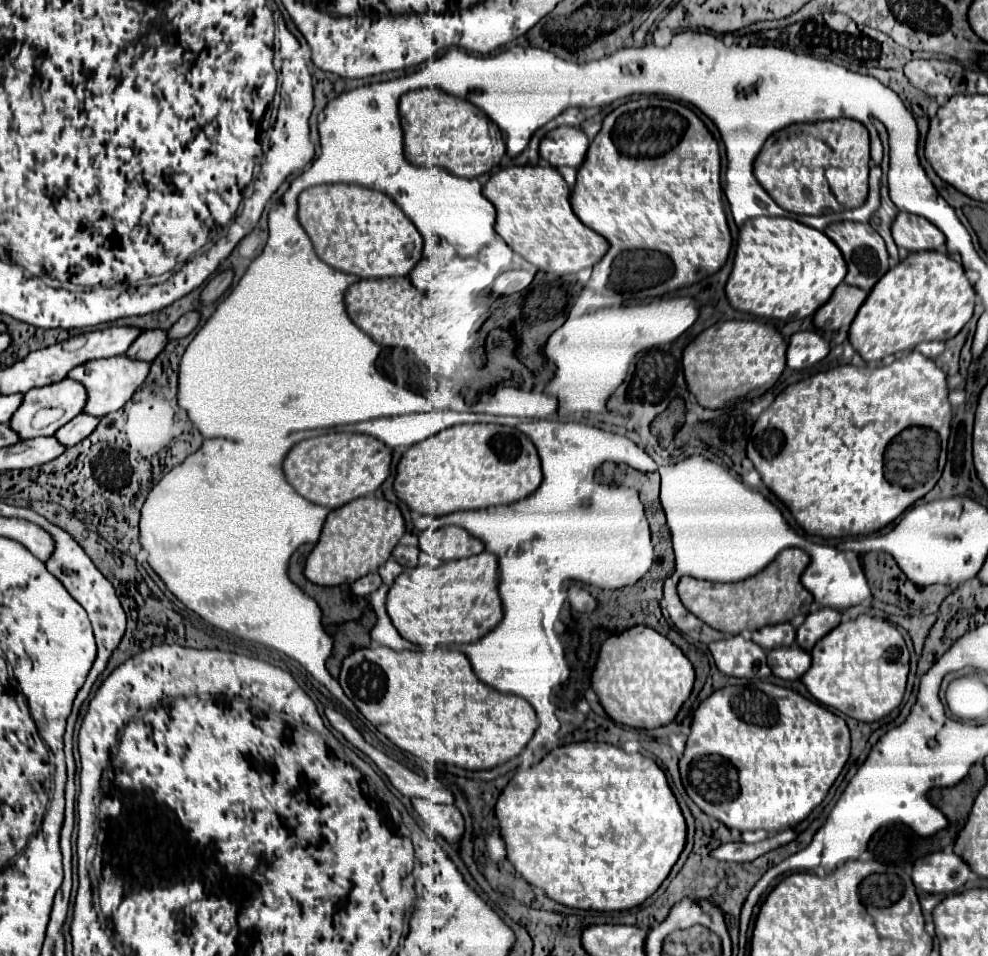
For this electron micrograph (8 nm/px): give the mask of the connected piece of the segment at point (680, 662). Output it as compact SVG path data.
M633 626L603 642L591 686L605 712L631 728L659 728L675 720L677 712L691 696L695 670L689 658L663 634L649 626Z

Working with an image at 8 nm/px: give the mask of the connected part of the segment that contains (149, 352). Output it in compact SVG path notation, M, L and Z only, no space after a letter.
M155 328L155 330L145 330L135 344L129 346L127 354L129 358L135 358L135 360L145 360L145 362L151 362L155 360L161 350L169 344L169 336L167 336L167 330L161 330L161 328Z

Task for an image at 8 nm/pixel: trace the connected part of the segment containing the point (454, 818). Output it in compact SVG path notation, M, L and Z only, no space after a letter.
M417 798L417 800L413 800L413 808L447 842L457 844L463 838L465 820L463 820L461 812L457 810L457 806L437 806L437 804L431 804L429 800Z

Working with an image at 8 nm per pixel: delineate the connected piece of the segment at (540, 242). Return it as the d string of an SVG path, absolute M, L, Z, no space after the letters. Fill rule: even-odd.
M509 166L489 178L483 194L497 208L497 234L527 262L555 276L575 274L595 266L609 242L587 228L571 208L571 188L553 166Z

